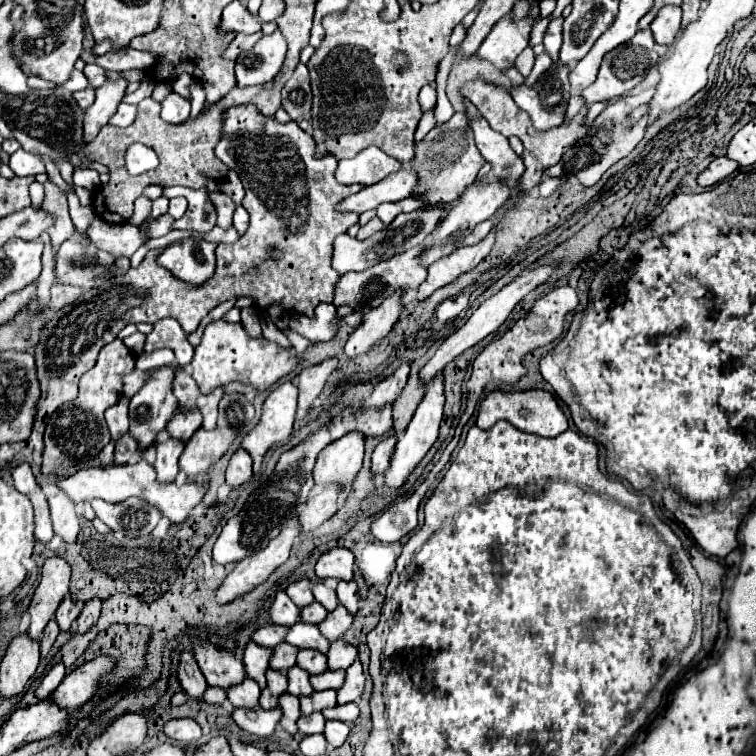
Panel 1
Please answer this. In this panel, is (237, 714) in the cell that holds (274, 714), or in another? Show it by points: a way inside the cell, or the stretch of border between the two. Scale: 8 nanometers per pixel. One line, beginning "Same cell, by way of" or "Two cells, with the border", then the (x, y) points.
Same cell, by way of (251, 724)

